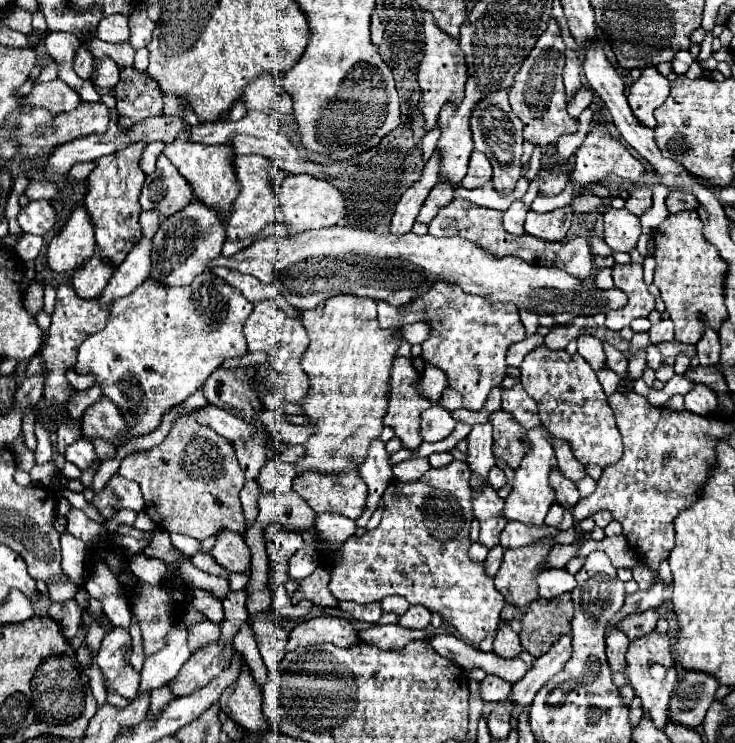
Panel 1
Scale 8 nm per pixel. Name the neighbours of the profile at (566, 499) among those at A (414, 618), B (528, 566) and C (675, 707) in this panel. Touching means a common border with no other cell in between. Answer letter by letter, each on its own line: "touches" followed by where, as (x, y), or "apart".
A: apart
B: apart
C: apart

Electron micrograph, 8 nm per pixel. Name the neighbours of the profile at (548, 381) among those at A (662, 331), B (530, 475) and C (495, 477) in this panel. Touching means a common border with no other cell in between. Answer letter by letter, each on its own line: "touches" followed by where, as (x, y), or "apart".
A: apart
B: touches (546, 430)
C: apart

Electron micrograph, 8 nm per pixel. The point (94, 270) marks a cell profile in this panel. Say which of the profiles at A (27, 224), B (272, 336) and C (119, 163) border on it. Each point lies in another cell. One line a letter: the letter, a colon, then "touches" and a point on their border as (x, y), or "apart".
A: apart
B: apart
C: touches (104, 260)

